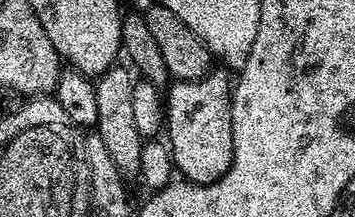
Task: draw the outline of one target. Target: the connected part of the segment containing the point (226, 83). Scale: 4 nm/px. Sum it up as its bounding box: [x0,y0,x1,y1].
[164,70,234,185]

